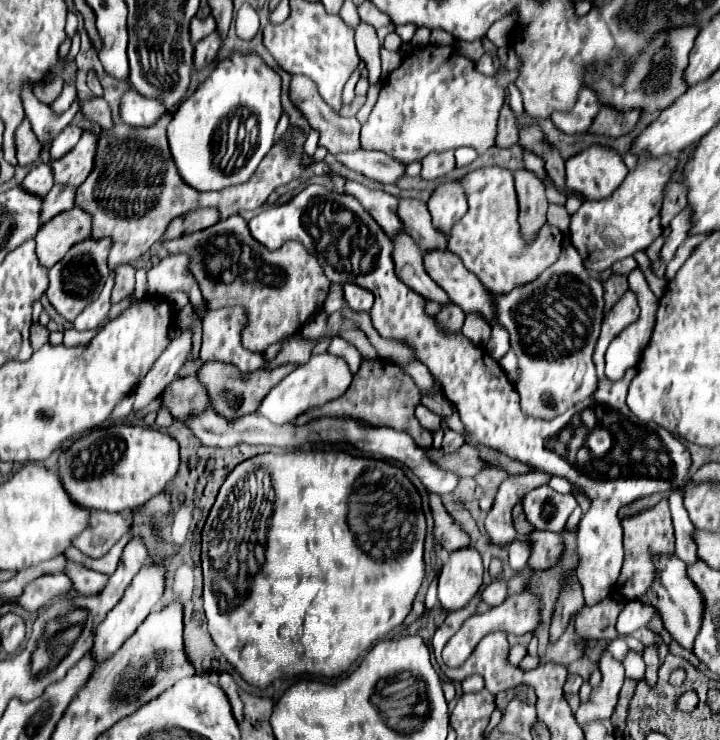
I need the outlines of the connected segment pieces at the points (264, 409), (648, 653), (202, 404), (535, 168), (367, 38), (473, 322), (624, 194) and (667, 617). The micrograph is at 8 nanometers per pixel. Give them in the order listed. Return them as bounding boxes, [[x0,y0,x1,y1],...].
[[258,354,352,424],[644,646,658,688],[162,376,208,422],[523,150,546,185],[356,22,382,84],[462,318,492,348],[570,152,680,272],[638,554,704,650]]

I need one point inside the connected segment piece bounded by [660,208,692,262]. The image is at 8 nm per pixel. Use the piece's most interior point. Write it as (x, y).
(681, 225)

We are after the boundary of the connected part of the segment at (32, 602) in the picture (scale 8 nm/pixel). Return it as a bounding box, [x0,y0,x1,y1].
[18,574,72,612]

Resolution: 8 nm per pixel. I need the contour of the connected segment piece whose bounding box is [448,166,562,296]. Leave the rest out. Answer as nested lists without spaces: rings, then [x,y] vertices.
[[[490,166],[464,176],[464,190],[468,190],[468,212],[454,230],[450,230],[448,250],[460,256],[464,266],[478,276],[478,280],[492,294],[510,294],[512,290],[534,282],[548,266],[552,266],[562,252],[562,232],[544,224],[532,244],[520,238],[516,222],[516,192],[510,170]]]

